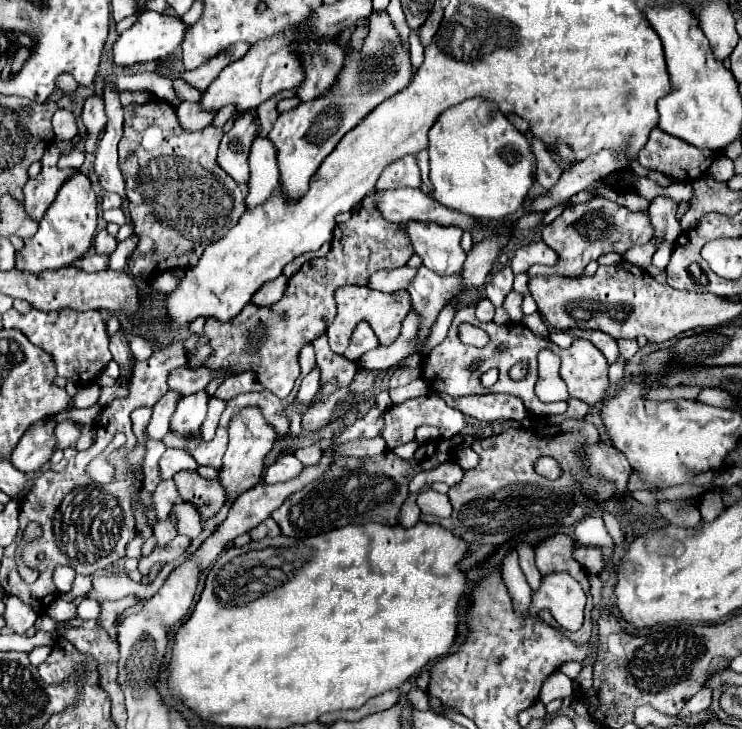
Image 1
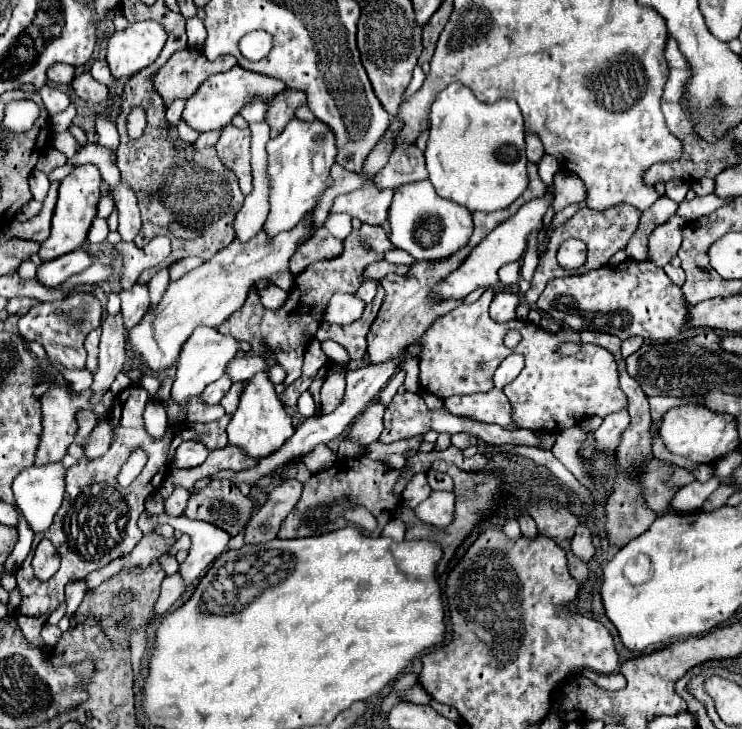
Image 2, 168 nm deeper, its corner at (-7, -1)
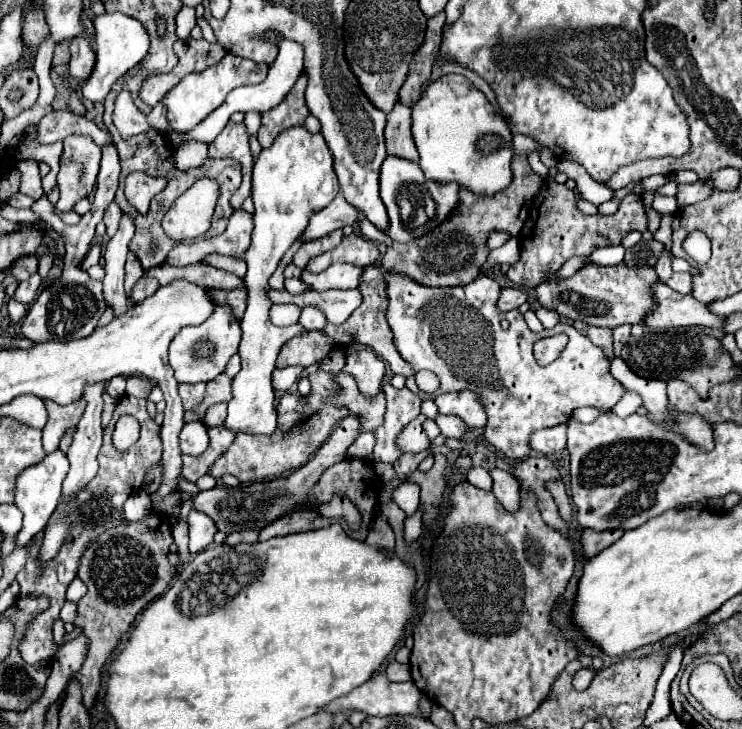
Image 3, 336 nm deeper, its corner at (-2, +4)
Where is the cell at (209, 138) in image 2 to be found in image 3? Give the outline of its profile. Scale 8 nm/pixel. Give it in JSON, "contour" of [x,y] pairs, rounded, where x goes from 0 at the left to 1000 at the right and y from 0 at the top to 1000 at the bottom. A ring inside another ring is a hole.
{"contour":[[[253,193],[235,207],[235,224],[240,232],[267,229],[270,224],[275,224],[278,215],[280,215],[280,199],[264,193]]]}

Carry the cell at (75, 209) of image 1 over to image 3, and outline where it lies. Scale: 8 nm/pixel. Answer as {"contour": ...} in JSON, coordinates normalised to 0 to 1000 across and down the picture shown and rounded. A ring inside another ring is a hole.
{"contour":[[[89,188],[81,218],[78,289],[97,289],[97,284],[119,270],[129,254],[135,229],[135,202],[121,188]]]}

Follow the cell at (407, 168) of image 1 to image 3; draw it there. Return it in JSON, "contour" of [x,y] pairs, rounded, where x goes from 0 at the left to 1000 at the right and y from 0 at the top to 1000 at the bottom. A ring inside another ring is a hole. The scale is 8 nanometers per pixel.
{"contour":[[[534,141],[531,150],[523,155],[520,169],[520,207],[523,213],[534,213],[539,218],[563,221],[563,207],[555,191],[555,160],[553,147]]]}

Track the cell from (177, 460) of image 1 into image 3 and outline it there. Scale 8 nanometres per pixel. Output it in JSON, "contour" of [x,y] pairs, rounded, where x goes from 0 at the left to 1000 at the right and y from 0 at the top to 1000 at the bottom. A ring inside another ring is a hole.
{"contour":[[[251,580],[243,594],[243,616],[248,624],[272,624],[280,613],[280,594],[275,580]]]}

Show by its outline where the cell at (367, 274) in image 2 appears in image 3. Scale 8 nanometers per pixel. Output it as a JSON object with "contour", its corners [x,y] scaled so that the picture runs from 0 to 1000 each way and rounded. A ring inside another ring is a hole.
{"contour":[[[447,364],[442,372],[434,372],[429,377],[420,377],[415,372],[407,374],[407,383],[423,396],[423,399],[439,399],[439,396],[472,396],[485,391],[491,366],[482,364]]]}

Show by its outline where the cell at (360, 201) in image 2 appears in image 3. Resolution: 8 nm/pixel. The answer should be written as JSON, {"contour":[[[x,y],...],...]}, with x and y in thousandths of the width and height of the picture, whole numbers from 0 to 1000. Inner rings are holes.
{"contour":[[[461,265],[453,267],[453,273],[431,287],[426,295],[420,295],[412,317],[407,320],[407,328],[410,331],[418,331],[418,328],[429,328],[439,320],[447,320],[453,314],[461,314],[466,309],[477,309],[485,298],[485,289],[480,284],[474,284]]]}

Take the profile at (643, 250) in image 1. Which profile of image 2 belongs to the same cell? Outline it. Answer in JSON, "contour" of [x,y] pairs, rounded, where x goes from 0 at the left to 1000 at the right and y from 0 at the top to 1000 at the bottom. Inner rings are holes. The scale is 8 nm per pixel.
{"contour":[[[907,296],[894,310],[885,310],[880,321],[875,324],[875,357],[885,365],[896,365],[904,359],[904,354],[912,351],[912,343],[918,337],[918,313],[923,310],[923,302],[918,296]]]}

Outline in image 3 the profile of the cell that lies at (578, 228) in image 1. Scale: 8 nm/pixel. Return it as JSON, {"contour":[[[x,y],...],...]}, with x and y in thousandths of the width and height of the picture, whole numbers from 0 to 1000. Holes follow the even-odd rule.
{"contour":[[[733,246],[722,273],[714,278],[712,300],[701,317],[701,358],[682,374],[685,383],[704,394],[720,396],[736,380],[749,377],[755,366],[774,350],[792,353],[806,339],[833,336],[846,317],[871,317],[871,295],[863,267],[846,265],[827,295],[787,295],[774,281],[774,265],[763,254]]]}

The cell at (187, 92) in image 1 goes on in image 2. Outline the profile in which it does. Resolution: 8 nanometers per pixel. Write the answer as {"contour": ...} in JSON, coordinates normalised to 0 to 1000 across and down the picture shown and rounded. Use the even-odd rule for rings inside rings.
{"contour":[[[236,137],[233,143],[225,147],[224,163],[233,173],[241,170],[244,165],[244,154],[247,154],[247,145],[249,145],[249,137]]]}

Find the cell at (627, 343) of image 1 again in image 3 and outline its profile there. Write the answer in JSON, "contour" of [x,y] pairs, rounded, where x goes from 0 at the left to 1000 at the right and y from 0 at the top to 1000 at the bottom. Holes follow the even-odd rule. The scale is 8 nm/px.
{"contour":[[[836,446],[827,451],[827,484],[830,484],[830,490],[836,490],[836,481],[846,471],[846,465],[849,465],[849,446]]]}

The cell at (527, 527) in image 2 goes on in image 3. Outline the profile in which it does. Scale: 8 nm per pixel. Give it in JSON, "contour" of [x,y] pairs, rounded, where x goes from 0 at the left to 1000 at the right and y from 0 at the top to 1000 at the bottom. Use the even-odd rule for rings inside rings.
{"contour":[[[663,643],[660,652],[666,657],[668,684],[677,690],[679,698],[685,698],[687,704],[695,704],[701,698],[701,668],[695,665],[695,657],[677,643]]]}

